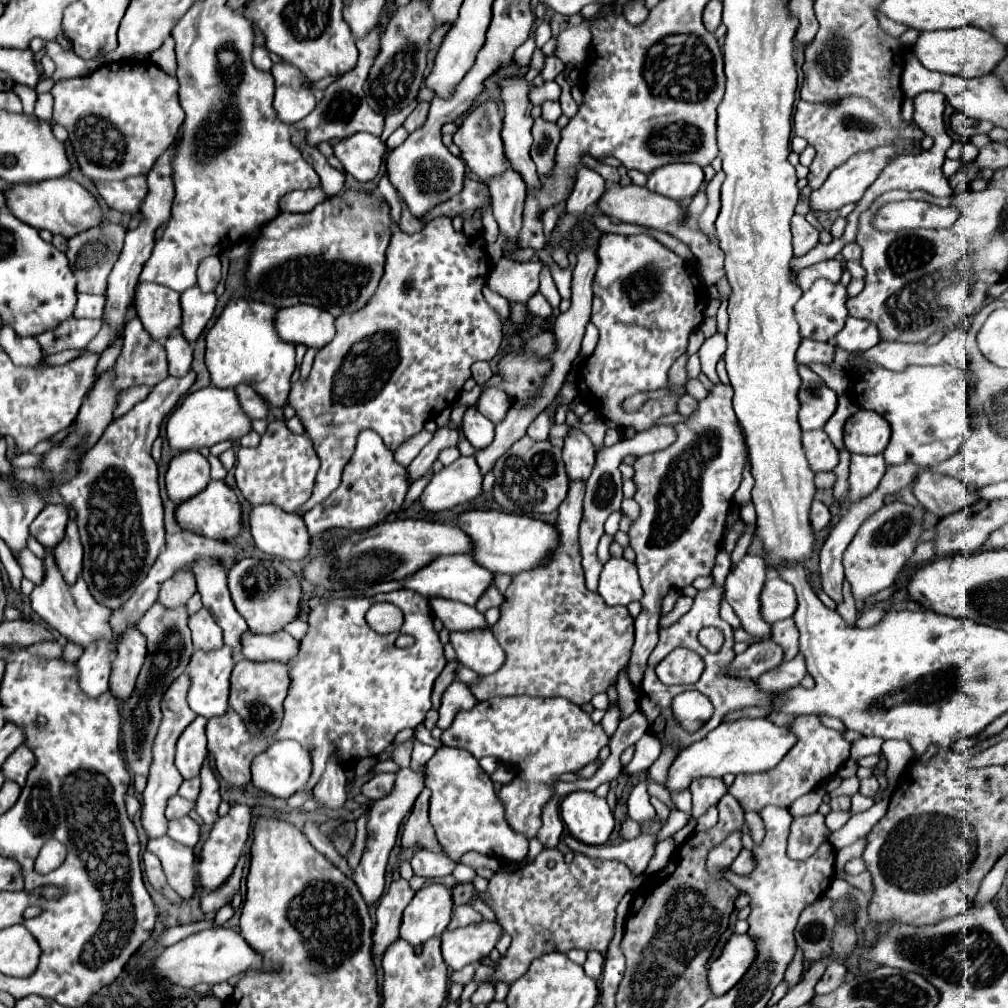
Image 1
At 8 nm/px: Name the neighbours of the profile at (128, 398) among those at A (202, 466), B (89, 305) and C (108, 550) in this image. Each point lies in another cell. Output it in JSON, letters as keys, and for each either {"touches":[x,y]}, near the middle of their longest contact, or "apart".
{"A":"apart","B":"apart","C":{"touches":[133,406]}}

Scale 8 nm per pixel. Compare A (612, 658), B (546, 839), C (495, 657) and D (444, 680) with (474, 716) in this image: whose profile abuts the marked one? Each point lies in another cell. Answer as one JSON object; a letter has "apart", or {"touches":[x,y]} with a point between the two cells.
{"A":{"touches":[532,696]},"B":{"touches":[542,814]},"C":"apart","D":"apart"}

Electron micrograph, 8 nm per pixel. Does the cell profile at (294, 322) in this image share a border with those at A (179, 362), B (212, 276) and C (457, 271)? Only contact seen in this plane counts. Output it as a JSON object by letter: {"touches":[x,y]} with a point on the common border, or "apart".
{"A":"apart","B":"apart","C":{"touches":[333,337]}}

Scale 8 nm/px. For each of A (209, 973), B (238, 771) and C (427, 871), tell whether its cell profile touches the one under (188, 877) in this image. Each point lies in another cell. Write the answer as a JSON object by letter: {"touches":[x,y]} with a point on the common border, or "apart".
{"A":"apart","B":"apart","C":"apart"}

